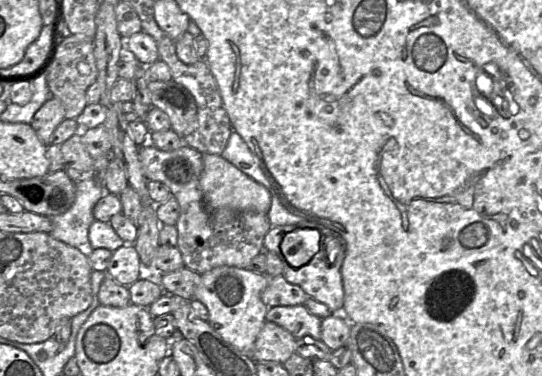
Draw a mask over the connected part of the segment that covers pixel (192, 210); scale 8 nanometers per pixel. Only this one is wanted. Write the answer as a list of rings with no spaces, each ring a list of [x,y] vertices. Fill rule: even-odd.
[[[147,142],[139,146],[138,158],[146,179],[165,184],[178,201],[180,215],[176,223],[177,247],[182,254],[184,267],[199,274],[220,266],[246,269],[252,259],[264,251],[264,237],[272,227],[267,214],[230,209],[218,209],[210,214],[206,209],[200,187],[203,171],[201,152],[186,144],[166,152]]]

